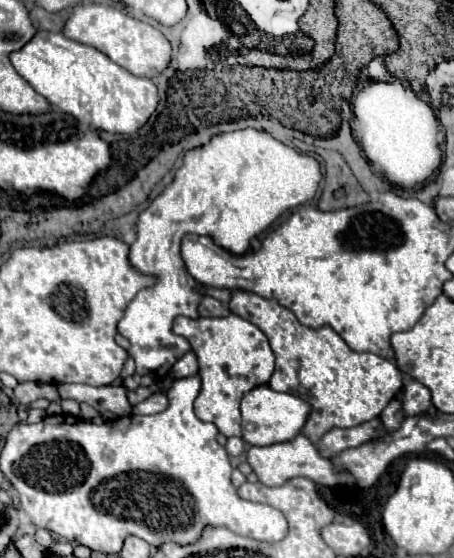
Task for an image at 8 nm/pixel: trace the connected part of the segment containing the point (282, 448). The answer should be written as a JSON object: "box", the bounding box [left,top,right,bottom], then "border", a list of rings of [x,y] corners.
{"box":[246,434,352,486],"border":[[[298,434],[294,440],[290,442],[278,442],[278,444],[270,444],[270,446],[252,446],[246,452],[248,464],[252,466],[254,474],[258,476],[258,480],[266,486],[282,486],[284,482],[288,482],[290,478],[310,478],[312,482],[320,484],[320,486],[336,486],[336,484],[352,484],[352,478],[348,472],[338,474],[332,466],[332,462],[328,462],[326,458],[322,458],[316,450],[316,446],[302,434]]]}

